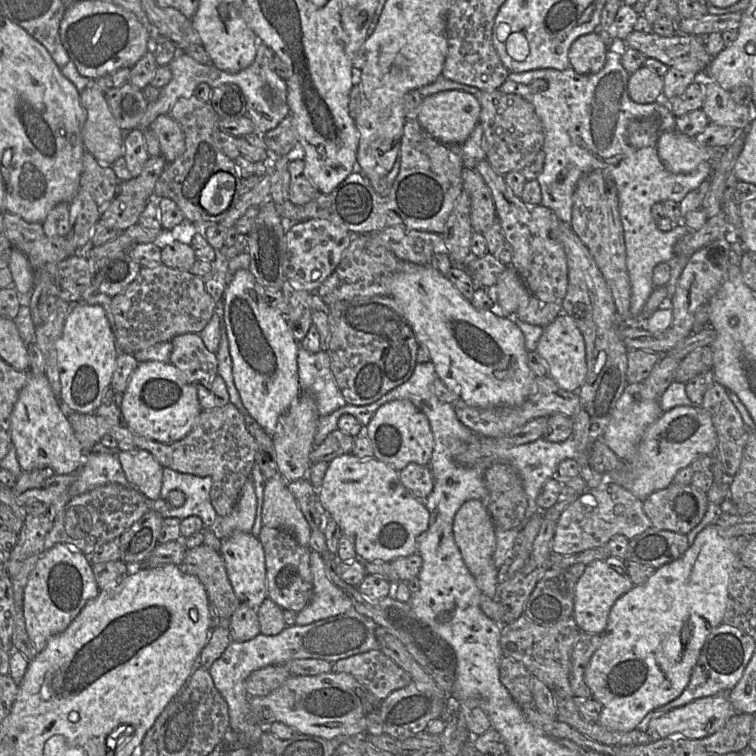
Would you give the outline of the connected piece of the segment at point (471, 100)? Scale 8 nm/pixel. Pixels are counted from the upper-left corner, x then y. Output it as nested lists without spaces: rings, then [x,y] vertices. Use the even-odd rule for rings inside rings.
[[[446,90],[422,97],[417,120],[439,142],[447,146],[460,146],[480,123],[480,110],[478,99],[472,94],[460,90]]]

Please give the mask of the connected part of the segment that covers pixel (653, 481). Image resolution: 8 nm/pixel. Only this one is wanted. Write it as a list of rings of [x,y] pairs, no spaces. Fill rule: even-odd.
[[[677,406],[663,412],[644,432],[638,451],[624,470],[612,472],[608,481],[614,482],[643,501],[654,491],[671,485],[676,473],[705,455],[714,455],[717,434],[710,415],[701,407]]]

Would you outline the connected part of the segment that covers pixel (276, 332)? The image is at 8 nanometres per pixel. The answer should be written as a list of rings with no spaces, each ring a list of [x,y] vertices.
[[[239,269],[237,270],[230,278],[228,284],[226,285],[226,288],[224,290],[223,294],[223,299],[222,299],[222,304],[224,308],[223,312],[223,323],[225,325],[226,329],[226,334],[228,338],[228,345],[229,345],[229,353],[232,359],[232,374],[233,374],[233,379],[234,383],[236,386],[236,389],[239,392],[239,395],[241,397],[242,403],[246,410],[249,412],[251,417],[253,417],[254,420],[257,421],[257,423],[264,429],[264,431],[269,435],[273,436],[279,417],[284,414],[292,402],[300,395],[301,393],[301,387],[299,384],[299,375],[298,375],[298,363],[297,363],[297,355],[298,355],[298,349],[300,347],[300,343],[298,343],[292,334],[291,329],[289,328],[287,321],[286,321],[286,316],[283,316],[282,313],[268,305],[264,299],[262,298],[262,287],[260,286],[249,269]]]

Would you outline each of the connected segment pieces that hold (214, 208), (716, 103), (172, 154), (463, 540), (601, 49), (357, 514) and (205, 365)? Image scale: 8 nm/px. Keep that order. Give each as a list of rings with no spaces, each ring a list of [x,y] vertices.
[[[237,167],[234,170],[237,178],[228,172],[218,171],[208,179],[203,187],[199,202],[209,215],[218,215],[222,212],[229,212],[231,209],[235,191],[242,179]]]
[[[714,80],[705,83],[702,110],[711,123],[738,131],[745,131],[751,123],[748,105],[737,104],[731,98],[730,91],[723,89]]]
[[[168,114],[158,116],[149,126],[158,137],[161,155],[171,163],[185,151],[185,136],[179,124]]]
[[[479,499],[465,501],[455,514],[453,534],[462,558],[482,593],[494,598],[497,593],[497,571],[493,560],[496,548],[495,526],[487,507]]]
[[[598,32],[581,35],[569,48],[569,67],[578,74],[595,74],[605,65],[607,51],[608,48]]]
[[[353,453],[334,458],[329,464],[318,490],[319,501],[326,514],[333,518],[342,533],[354,541],[357,558],[363,562],[391,562],[416,552],[418,536],[427,530],[430,513],[422,498],[414,496],[402,484],[399,472],[376,458],[360,459]]]
[[[198,333],[177,335],[170,341],[169,363],[174,365],[186,382],[209,382],[217,375],[216,353],[210,352]]]

